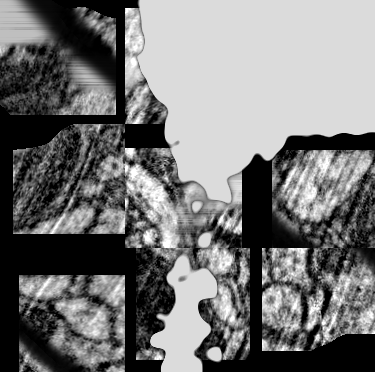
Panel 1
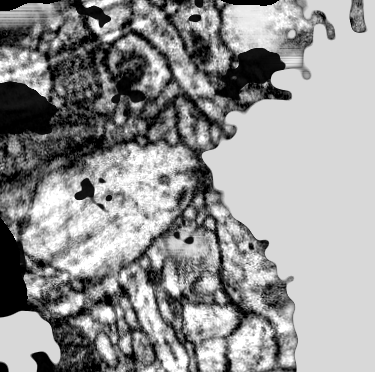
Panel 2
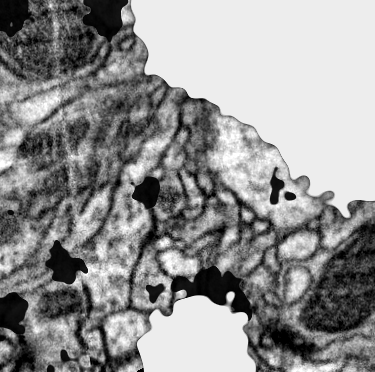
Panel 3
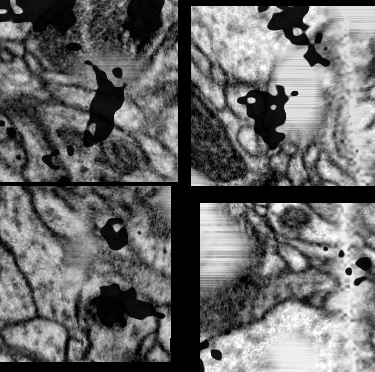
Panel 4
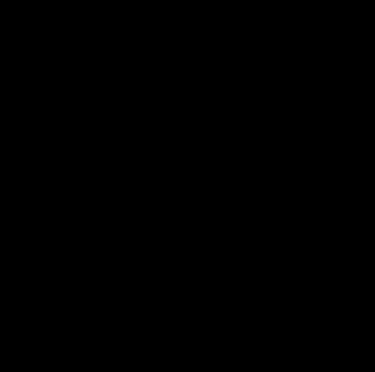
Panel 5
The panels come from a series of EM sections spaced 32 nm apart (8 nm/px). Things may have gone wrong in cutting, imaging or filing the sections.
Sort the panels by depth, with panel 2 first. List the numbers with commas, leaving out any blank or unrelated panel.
2, 1, 3, 4

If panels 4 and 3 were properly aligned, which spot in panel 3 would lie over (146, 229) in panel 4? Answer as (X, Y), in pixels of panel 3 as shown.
(25, 234)

